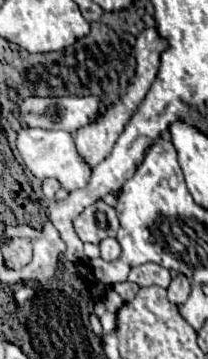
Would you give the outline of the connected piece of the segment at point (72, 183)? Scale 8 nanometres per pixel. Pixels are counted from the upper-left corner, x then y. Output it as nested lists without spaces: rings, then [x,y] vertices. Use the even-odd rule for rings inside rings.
[[[23,128],[17,136],[17,150],[25,162],[25,166],[31,170],[33,176],[39,180],[45,178],[57,178],[63,186],[63,190],[73,192],[79,188],[85,188],[91,178],[89,164],[77,154],[73,136],[65,130],[41,130],[41,128]]]

